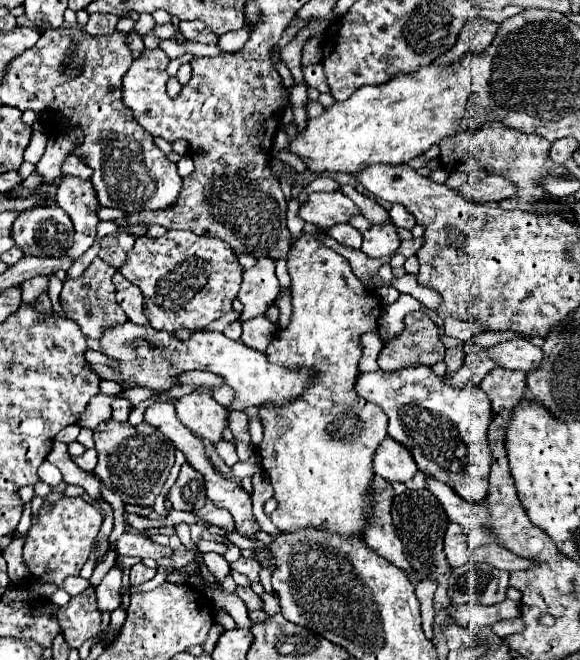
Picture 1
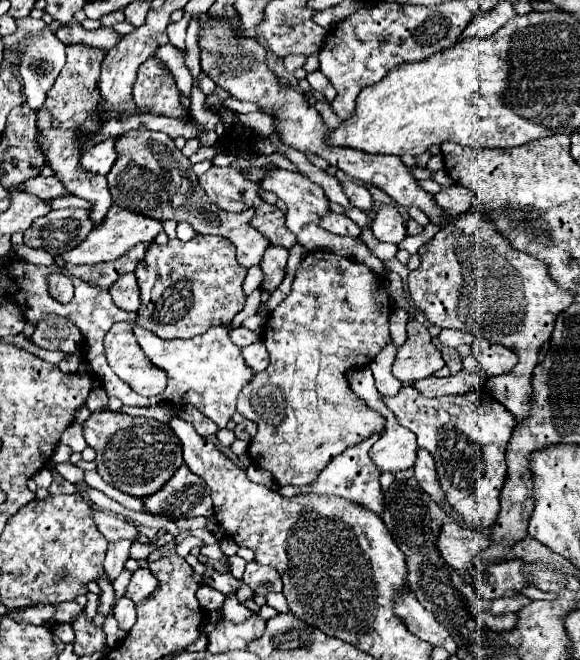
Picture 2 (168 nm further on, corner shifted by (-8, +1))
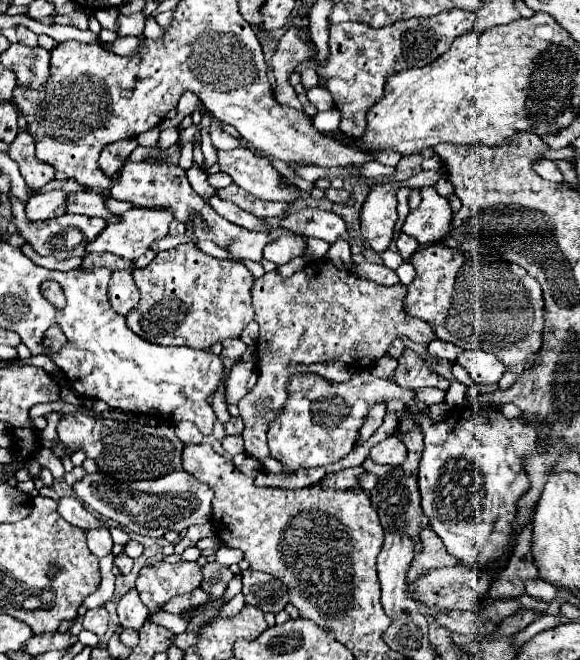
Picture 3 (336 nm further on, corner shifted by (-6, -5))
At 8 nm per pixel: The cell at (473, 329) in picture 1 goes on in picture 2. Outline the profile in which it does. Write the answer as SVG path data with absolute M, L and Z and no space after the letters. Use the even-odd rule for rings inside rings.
M442 330L438 334L438 340L440 340L442 346L458 348L460 344L472 344L474 342L474 336L468 334L468 332L460 332L460 330Z

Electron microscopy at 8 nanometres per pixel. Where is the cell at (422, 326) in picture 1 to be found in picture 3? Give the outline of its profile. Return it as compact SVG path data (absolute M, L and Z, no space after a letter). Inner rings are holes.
M408 348L398 358L398 368L394 370L394 382L402 384L402 388L414 388L414 390L426 388L426 386L448 390L450 386L446 378L434 372L414 350L408 350Z

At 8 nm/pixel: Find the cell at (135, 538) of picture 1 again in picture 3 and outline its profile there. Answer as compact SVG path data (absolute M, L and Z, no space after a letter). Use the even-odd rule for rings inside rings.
M60 498L58 502L58 512L64 520L68 520L72 526L84 528L84 530L92 530L92 528L102 528L108 524L100 518L96 518L92 512L88 512L80 500L76 498Z

